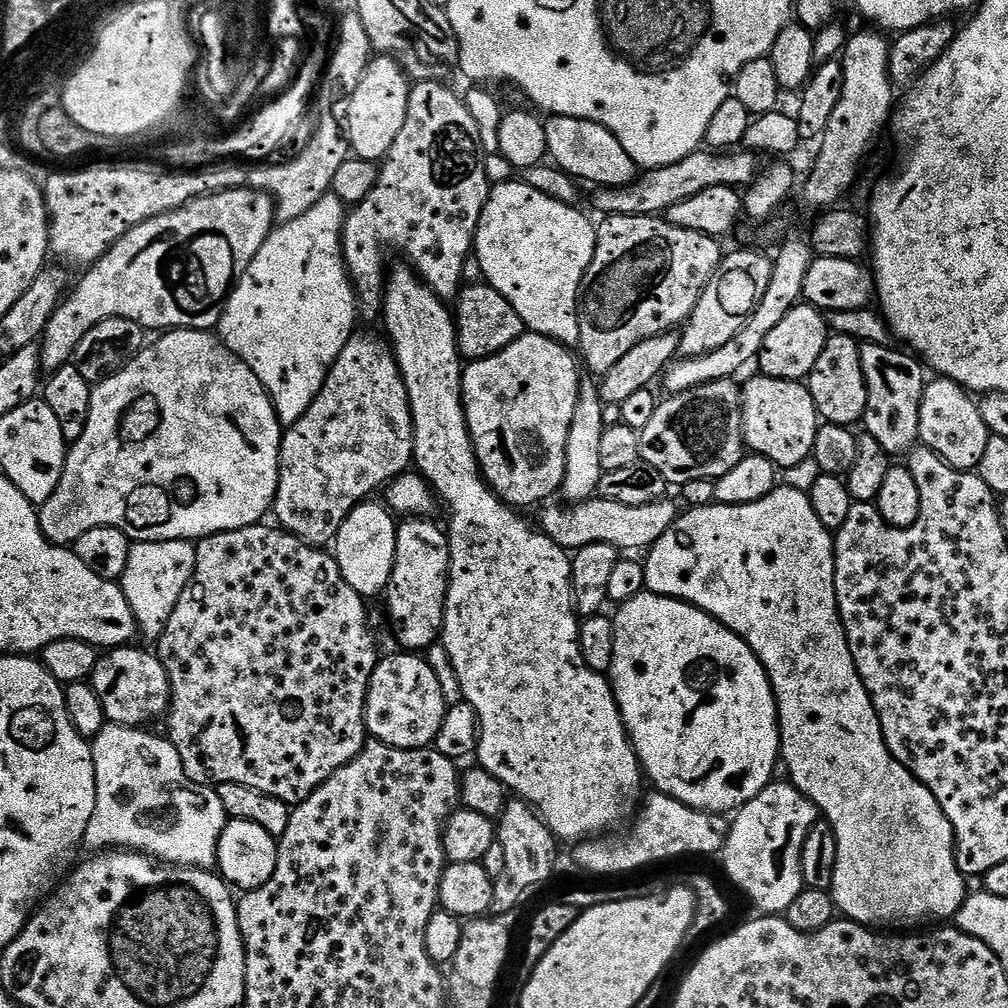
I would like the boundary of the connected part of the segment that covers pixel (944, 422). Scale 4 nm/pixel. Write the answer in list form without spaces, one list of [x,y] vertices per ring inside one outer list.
[[[929,379],[924,385],[918,426],[919,443],[934,450],[934,454],[943,458],[951,468],[957,468],[960,472],[979,469],[990,433],[986,422],[982,422],[979,403],[963,386],[955,384],[953,380]]]

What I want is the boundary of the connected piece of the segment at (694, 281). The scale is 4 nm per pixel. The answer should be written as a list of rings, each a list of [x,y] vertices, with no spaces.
[[[610,216],[601,219],[601,221],[599,221],[596,230],[594,258],[584,275],[584,281],[580,287],[580,302],[578,305],[580,309],[580,343],[578,352],[582,360],[582,355],[584,355],[585,361],[583,360],[583,363],[586,365],[586,368],[586,363],[588,363],[589,370],[596,372],[592,374],[603,374],[606,370],[610,370],[610,366],[614,366],[614,362],[622,362],[622,358],[626,358],[626,354],[630,354],[630,350],[634,350],[634,346],[638,346],[638,342],[642,342],[646,338],[654,338],[663,332],[679,329],[694,310],[702,290],[707,286],[708,280],[716,272],[716,267],[720,265],[722,259],[722,251],[720,252],[721,241],[717,237],[698,234],[694,230],[682,230],[678,226],[669,224],[667,219],[660,216]]]

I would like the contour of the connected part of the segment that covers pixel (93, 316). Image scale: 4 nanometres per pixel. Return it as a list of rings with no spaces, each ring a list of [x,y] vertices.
[[[245,186],[211,192],[209,196],[200,196],[182,208],[158,214],[134,226],[103,258],[85,271],[88,273],[81,278],[76,290],[65,295],[57,305],[38,344],[41,369],[51,374],[69,363],[76,355],[78,342],[82,342],[82,338],[86,338],[86,334],[106,318],[126,318],[138,322],[145,330],[193,328],[207,332],[215,329],[224,313],[228,295],[240,281],[246,266],[250,266],[254,254],[262,250],[262,242],[266,242],[276,223],[276,204],[272,197],[257,188]]]

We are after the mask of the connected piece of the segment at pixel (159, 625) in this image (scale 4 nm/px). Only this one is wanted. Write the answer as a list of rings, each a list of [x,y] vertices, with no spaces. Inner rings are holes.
[[[171,540],[170,542],[136,542],[132,544],[130,558],[126,558],[126,570],[118,583],[124,591],[126,602],[130,602],[130,610],[136,619],[136,626],[141,637],[152,642],[159,641],[166,630],[166,622],[170,622],[170,614],[174,614],[174,606],[178,606],[178,598],[182,598],[182,590],[190,582],[194,574],[196,561],[196,544],[190,540]]]

